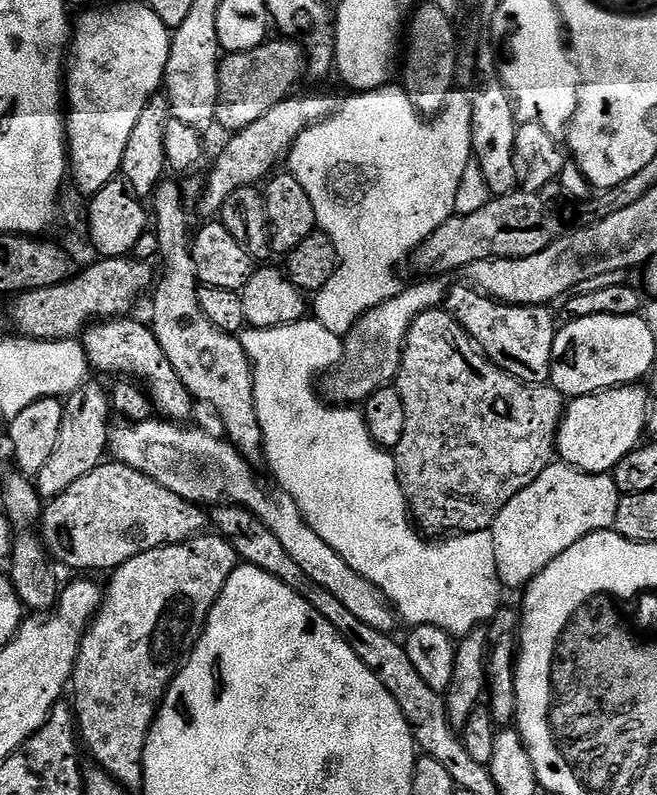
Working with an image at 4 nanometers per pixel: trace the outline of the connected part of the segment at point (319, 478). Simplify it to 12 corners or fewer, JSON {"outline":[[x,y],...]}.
{"outline":[[314,318],[245,327],[263,459],[408,626],[502,604],[491,531],[421,535],[395,455],[318,378]]}

